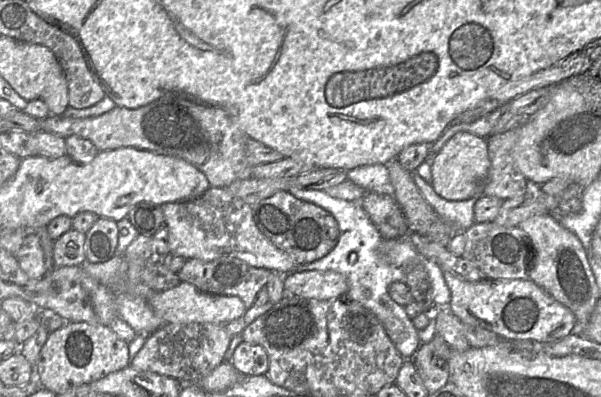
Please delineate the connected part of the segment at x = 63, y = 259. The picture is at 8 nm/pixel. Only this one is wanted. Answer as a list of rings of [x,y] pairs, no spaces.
[[[70,228],[54,241],[54,267],[78,266],[86,260],[85,233]]]

